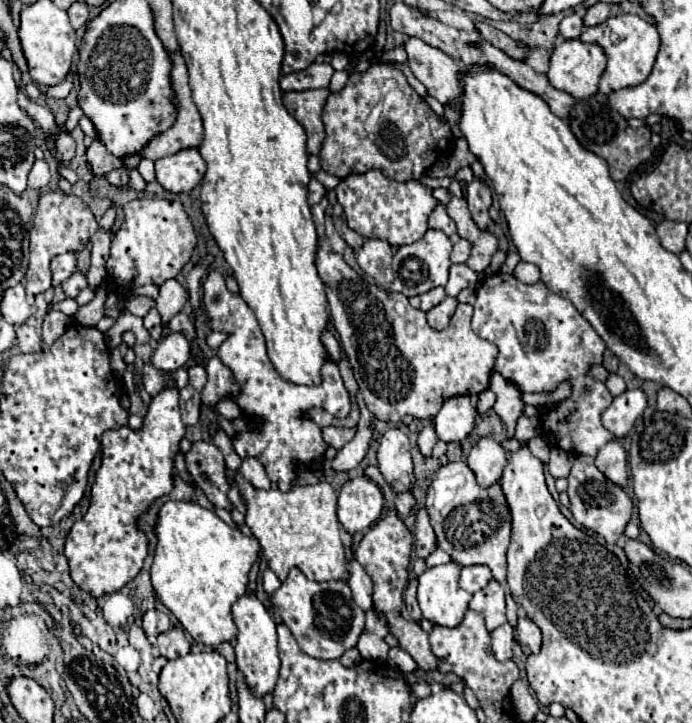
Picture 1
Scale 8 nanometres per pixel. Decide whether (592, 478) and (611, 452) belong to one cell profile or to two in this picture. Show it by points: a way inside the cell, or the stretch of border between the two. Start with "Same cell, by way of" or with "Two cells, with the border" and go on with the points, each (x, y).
Two cells, with the border (594, 458), (595, 466), (610, 481), (612, 481), (612, 483), (615, 483), (616, 485), (625, 488)

